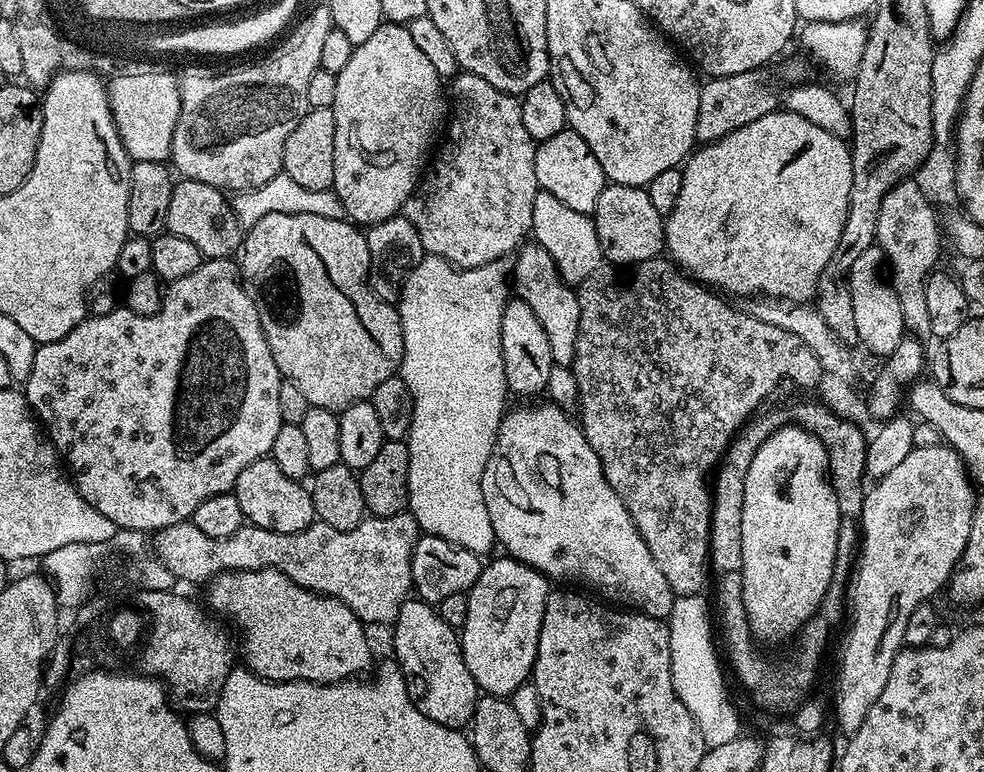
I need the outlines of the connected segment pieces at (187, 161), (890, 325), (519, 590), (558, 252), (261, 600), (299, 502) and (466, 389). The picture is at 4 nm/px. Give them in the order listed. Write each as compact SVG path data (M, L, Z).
M320 2L320 5L318 5L317 8L314 9L313 12L310 13L309 16L297 26L296 29L293 27L291 31L283 37L283 40L285 39L284 48L278 49L273 56L268 56L265 60L260 60L257 64L250 65L249 68L236 68L233 72L212 73L208 68L188 68L184 73L179 73L178 83L180 85L180 113L178 114L178 122L174 126L172 154L170 157L171 167L175 169L181 177L189 180L197 180L198 182L206 182L206 186L214 186L215 188L219 188L228 194L254 190L258 186L266 186L266 182L270 182L270 178L277 176L284 167L286 138L290 138L290 134L294 130L294 126L298 126L298 122L302 122L302 118L308 111L310 111L308 103L306 102L306 90L310 86L310 77L313 76L320 68L320 59L322 58L322 42L326 39L326 34L330 34L332 27L334 27L332 15L330 14L327 3Z
M879 246L864 251L850 266L850 299L854 302L854 326L858 330L858 341L865 344L874 355L887 358L906 339L906 329L902 318L902 306L894 294L891 283L880 273L885 267L884 252Z
M507 554L501 557L481 567L478 582L466 593L466 622L458 635L466 666L477 689L489 696L508 698L518 686L529 683L532 675L550 581L537 568L521 560Z
M537 191L530 236L535 243L547 250L550 258L554 258L558 274L562 274L562 278L568 284L579 286L602 266L604 255L598 242L595 219L587 212L579 212L571 206L565 206L558 198L554 198L554 194Z
M273 568L246 570L245 572L219 572L207 581L208 604L217 617L225 616L233 629L244 632L238 636L238 652L244 655L243 663L248 671L260 677L264 682L281 680L308 680L311 684L336 684L340 680L359 677L368 667L371 669L372 648L368 645L368 636L364 621L359 620L338 598L323 596L321 592L311 592L298 586L286 574Z
M271 458L250 462L250 466L238 474L234 494L238 498L238 506L242 506L245 521L254 526L262 526L262 530L298 534L316 520L311 491L301 481L286 478L286 474L278 470L278 462Z
M425 255L424 260L418 262L418 266L414 266L414 270L405 278L398 301L398 311L404 331L404 361L400 364L399 375L403 376L410 394L414 398L414 418L406 437L408 453L410 454L408 508L417 521L422 522L423 531L427 535L446 538L446 542L454 542L481 558L487 557L487 552L491 548L497 547L494 526L490 526L490 510L486 510L486 502L482 498L482 474L486 470L486 462L492 453L492 447L500 429L500 420L506 411L504 399L509 399L510 396L506 374L504 373L504 363L502 362L502 314L505 303L510 296L512 268L515 264L515 255L511 255L498 258L481 268L457 268L449 260Z

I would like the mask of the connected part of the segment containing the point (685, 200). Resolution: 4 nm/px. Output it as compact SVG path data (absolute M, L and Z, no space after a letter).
M777 110L762 118L754 118L754 122L726 134L720 140L713 140L710 144L697 147L689 155L682 168L682 190L678 190L678 202L674 202L674 210L664 221L664 246L667 255L687 275L729 297L771 298L788 300L791 304L808 304L816 300L816 287L822 274L822 266L830 262L830 254L834 254L838 246L838 238L846 222L851 181L852 154L849 145L841 137L830 134L822 130L822 126L814 126L814 122L787 110Z

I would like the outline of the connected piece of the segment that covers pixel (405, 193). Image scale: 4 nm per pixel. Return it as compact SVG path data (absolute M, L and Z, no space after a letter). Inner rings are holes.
M382 23L366 42L355 45L350 62L336 73L338 90L331 110L334 114L334 182L332 188L342 202L345 217L357 226L371 226L397 215L403 209L426 168L424 155L446 120L446 88L430 58L418 50L414 38L402 24Z

